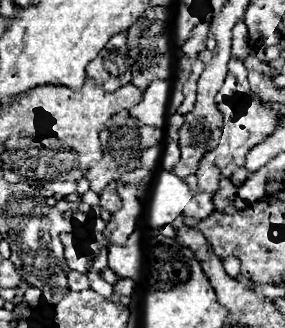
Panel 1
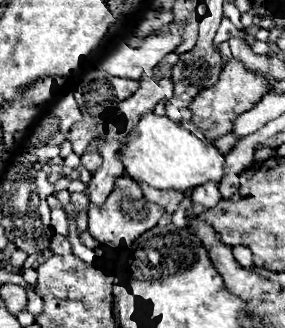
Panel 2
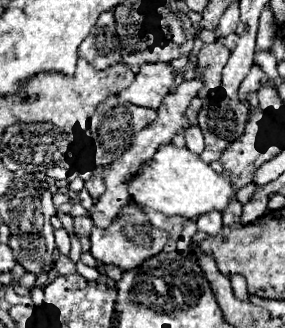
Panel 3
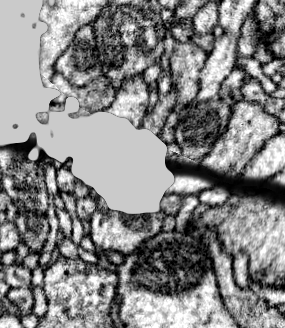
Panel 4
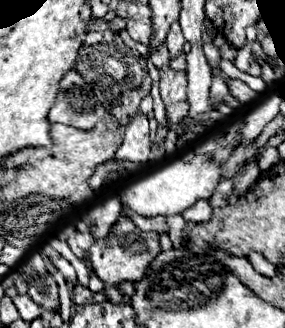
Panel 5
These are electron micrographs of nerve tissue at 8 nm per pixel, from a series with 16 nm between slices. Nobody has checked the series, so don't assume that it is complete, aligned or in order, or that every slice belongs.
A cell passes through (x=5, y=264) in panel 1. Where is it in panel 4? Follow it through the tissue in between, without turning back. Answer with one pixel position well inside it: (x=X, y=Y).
(x=8, y=237)

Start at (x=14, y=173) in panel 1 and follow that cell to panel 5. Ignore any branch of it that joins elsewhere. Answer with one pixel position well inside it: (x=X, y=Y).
(x=55, y=172)

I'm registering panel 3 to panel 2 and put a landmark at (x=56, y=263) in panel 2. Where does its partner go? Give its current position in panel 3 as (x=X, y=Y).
(x=61, y=284)

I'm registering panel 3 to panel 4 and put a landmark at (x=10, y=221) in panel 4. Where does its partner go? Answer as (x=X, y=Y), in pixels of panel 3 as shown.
(x=4, y=241)

